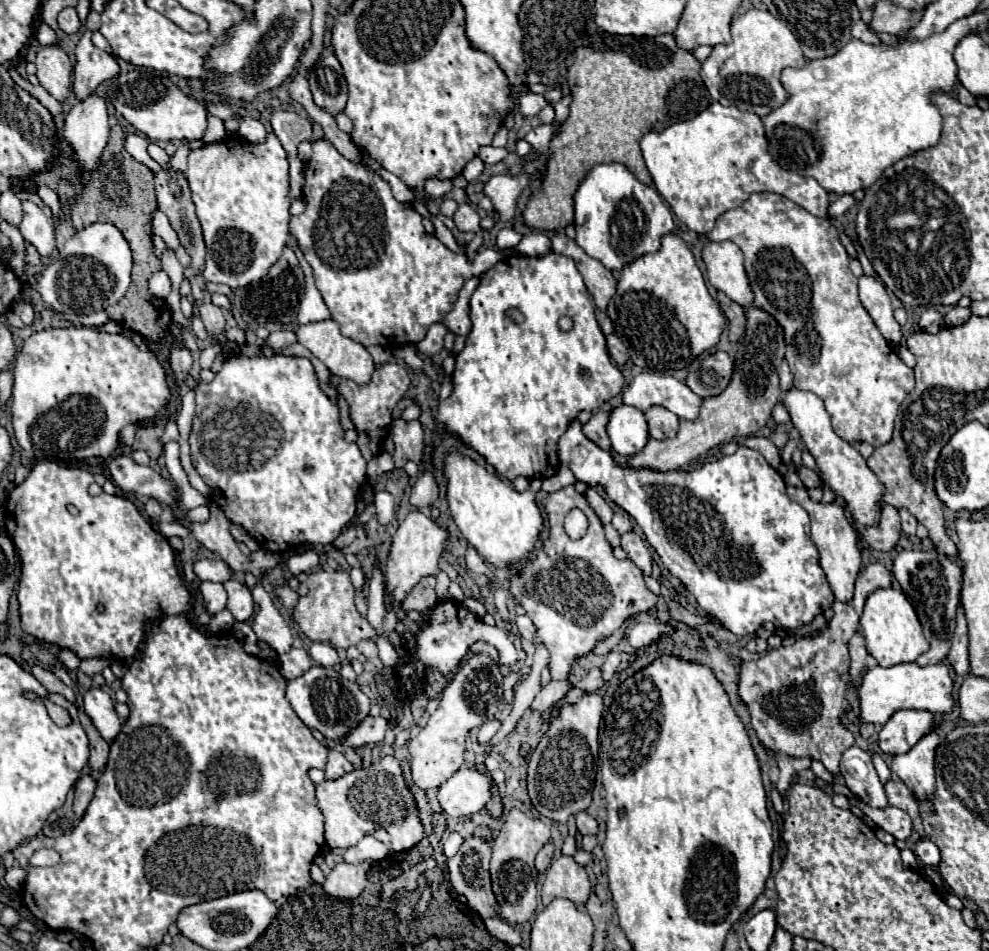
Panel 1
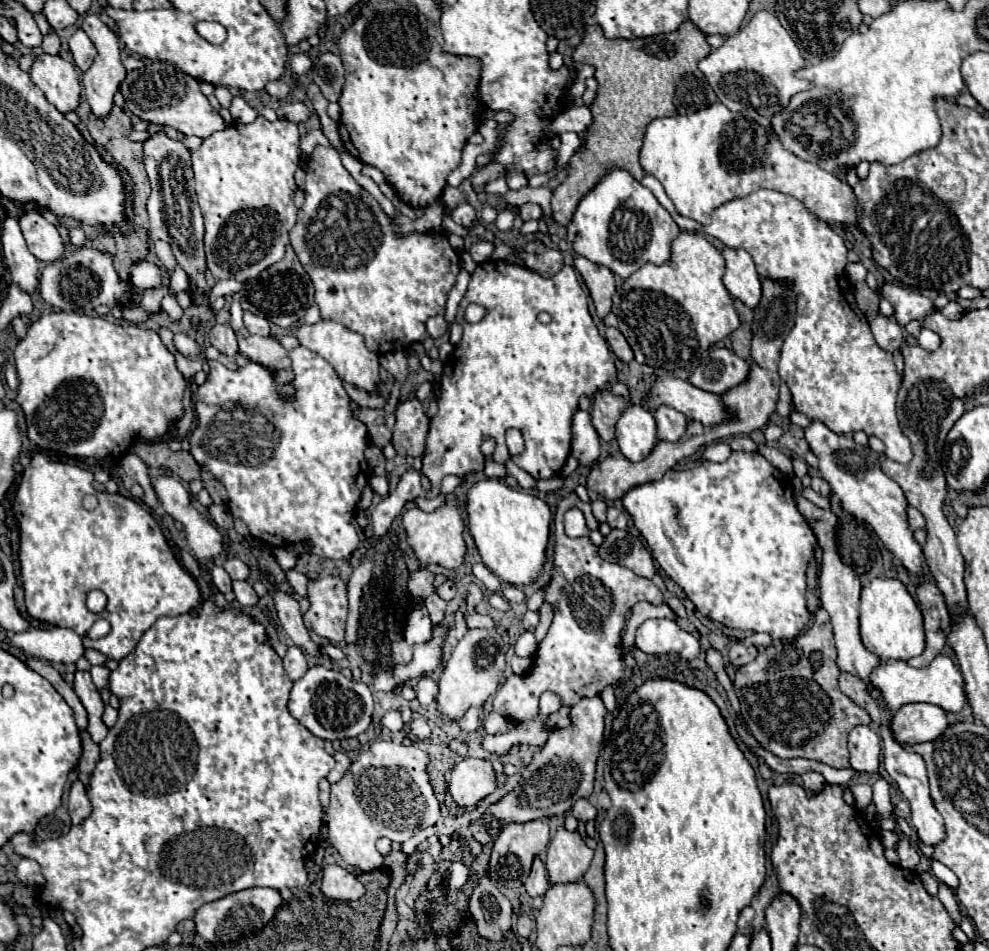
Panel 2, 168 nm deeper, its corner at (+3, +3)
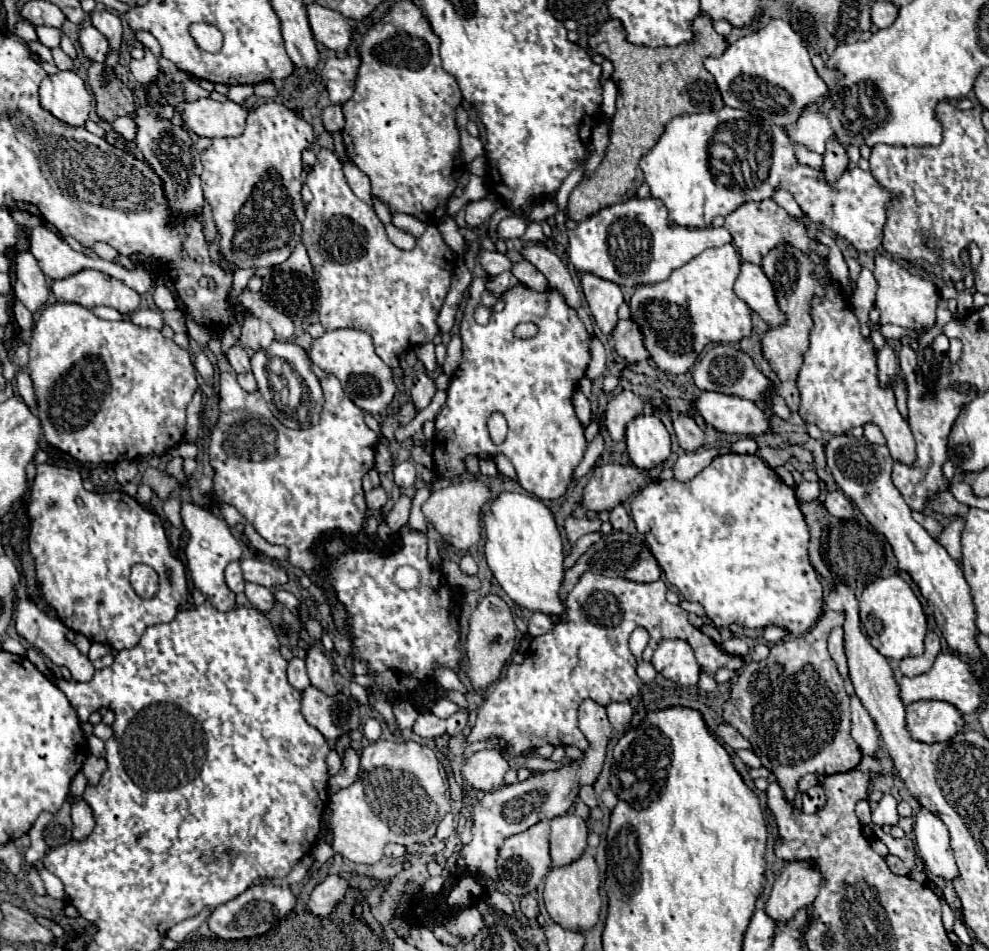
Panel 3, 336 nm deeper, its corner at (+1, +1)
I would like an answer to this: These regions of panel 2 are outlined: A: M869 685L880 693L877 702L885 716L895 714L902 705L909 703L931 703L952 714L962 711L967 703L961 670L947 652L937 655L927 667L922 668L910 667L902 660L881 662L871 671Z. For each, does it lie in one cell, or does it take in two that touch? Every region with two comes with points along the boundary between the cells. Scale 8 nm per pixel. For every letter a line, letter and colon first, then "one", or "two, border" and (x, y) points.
A: one

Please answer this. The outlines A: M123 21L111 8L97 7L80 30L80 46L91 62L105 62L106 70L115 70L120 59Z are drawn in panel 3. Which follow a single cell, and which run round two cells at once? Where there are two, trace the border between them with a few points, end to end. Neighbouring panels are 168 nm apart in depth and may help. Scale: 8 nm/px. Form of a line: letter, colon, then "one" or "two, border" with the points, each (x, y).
A: two, border (87, 22), (91, 23), (110, 44), (109, 52), (104, 61)

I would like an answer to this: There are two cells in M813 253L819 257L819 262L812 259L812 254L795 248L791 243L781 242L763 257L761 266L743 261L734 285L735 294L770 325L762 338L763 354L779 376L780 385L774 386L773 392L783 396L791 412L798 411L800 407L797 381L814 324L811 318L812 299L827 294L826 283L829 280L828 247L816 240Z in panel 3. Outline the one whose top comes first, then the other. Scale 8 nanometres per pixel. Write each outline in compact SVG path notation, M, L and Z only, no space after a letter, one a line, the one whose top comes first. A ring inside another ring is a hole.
M816 240L814 254L819 257L819 262L812 259L812 254L787 242L776 245L765 257L761 266L769 281L775 289L776 301L786 316L783 325L770 327L762 338L764 357L779 376L780 385L774 386L773 392L783 396L791 412L798 411L800 407L800 391L797 386L798 375L803 365L803 355L810 345L810 331L814 324L811 318L812 299L822 298L827 294L826 283L829 280L828 258L829 249L823 242Z
M742 262L734 291L770 327L785 324L786 316L776 301L775 289L759 265Z

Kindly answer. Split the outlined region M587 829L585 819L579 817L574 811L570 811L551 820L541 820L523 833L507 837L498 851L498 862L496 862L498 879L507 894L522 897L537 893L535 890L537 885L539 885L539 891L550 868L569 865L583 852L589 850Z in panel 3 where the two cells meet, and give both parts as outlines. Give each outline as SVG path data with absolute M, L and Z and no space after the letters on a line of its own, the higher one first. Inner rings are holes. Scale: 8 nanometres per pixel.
M574 811L550 820L550 856L552 867L573 863L588 849L588 827Z
M548 819L535 823L523 833L507 837L498 851L498 862L496 862L498 879L507 894L511 896L522 897L537 893L535 890L537 885L539 885L539 891L550 868L552 868L552 860L550 856L550 820Z

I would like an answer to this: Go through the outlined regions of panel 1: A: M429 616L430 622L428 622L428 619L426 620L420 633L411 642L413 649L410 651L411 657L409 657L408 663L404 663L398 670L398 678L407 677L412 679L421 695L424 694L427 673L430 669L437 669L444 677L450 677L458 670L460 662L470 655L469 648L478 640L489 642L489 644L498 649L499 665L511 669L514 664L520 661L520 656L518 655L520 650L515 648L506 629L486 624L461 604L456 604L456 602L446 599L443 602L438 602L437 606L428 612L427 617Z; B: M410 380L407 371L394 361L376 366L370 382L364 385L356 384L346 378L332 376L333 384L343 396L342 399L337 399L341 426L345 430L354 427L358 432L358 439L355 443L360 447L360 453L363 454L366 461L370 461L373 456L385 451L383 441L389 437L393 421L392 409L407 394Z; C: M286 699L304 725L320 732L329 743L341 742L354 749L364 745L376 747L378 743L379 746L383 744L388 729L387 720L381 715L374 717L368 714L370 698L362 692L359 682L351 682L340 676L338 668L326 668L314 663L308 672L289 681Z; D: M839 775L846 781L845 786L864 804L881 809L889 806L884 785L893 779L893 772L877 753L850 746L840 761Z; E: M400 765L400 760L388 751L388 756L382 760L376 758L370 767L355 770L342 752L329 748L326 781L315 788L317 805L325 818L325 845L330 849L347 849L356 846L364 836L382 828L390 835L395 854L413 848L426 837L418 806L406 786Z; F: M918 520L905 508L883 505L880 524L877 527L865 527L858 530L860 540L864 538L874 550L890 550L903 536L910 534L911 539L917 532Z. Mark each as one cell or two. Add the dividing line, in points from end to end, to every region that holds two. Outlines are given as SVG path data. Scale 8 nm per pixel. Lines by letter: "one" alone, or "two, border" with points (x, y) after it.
A: one
B: two, border (342, 398), (347, 401), (352, 426)
C: two, border (369, 715), (354, 728), (340, 741)
D: two, border (873, 753), (873, 768), (883, 785)
E: two, border (354, 769), (335, 779), (326, 780)
F: two, border (899, 509), (898, 515), (902, 536)

